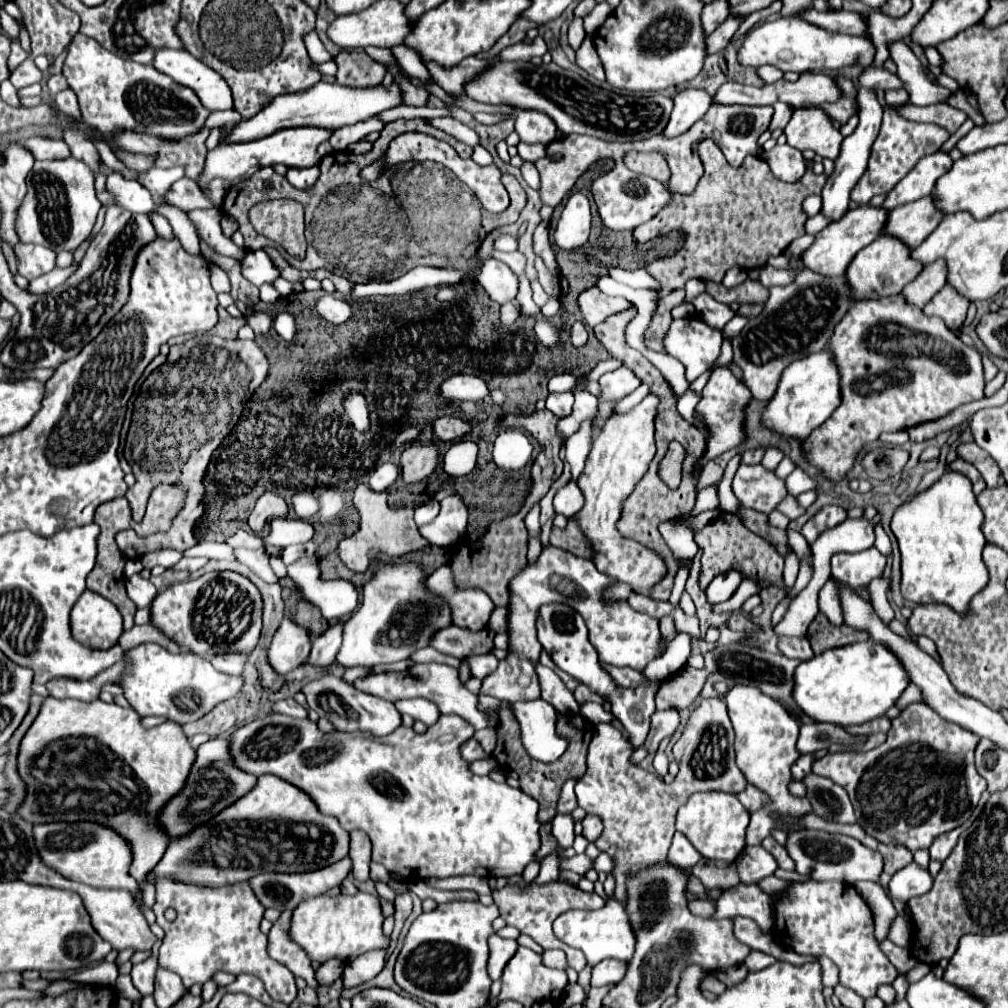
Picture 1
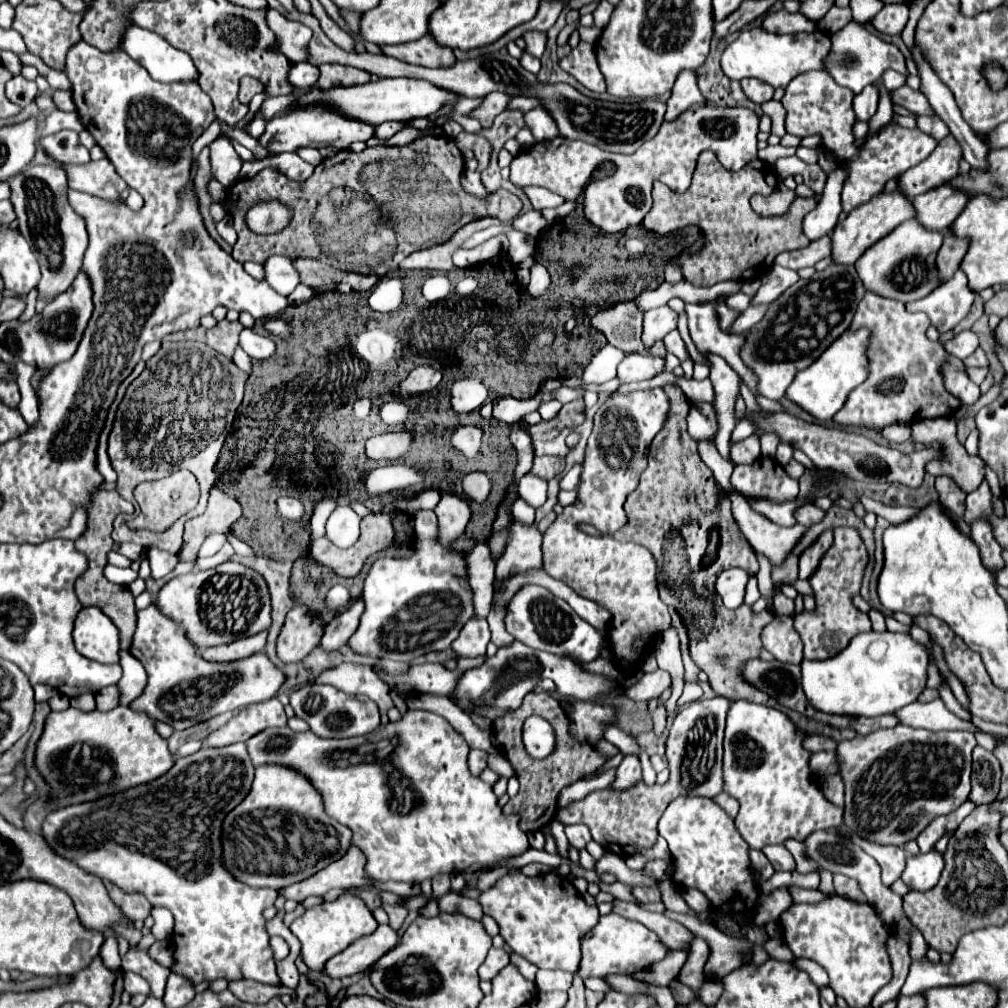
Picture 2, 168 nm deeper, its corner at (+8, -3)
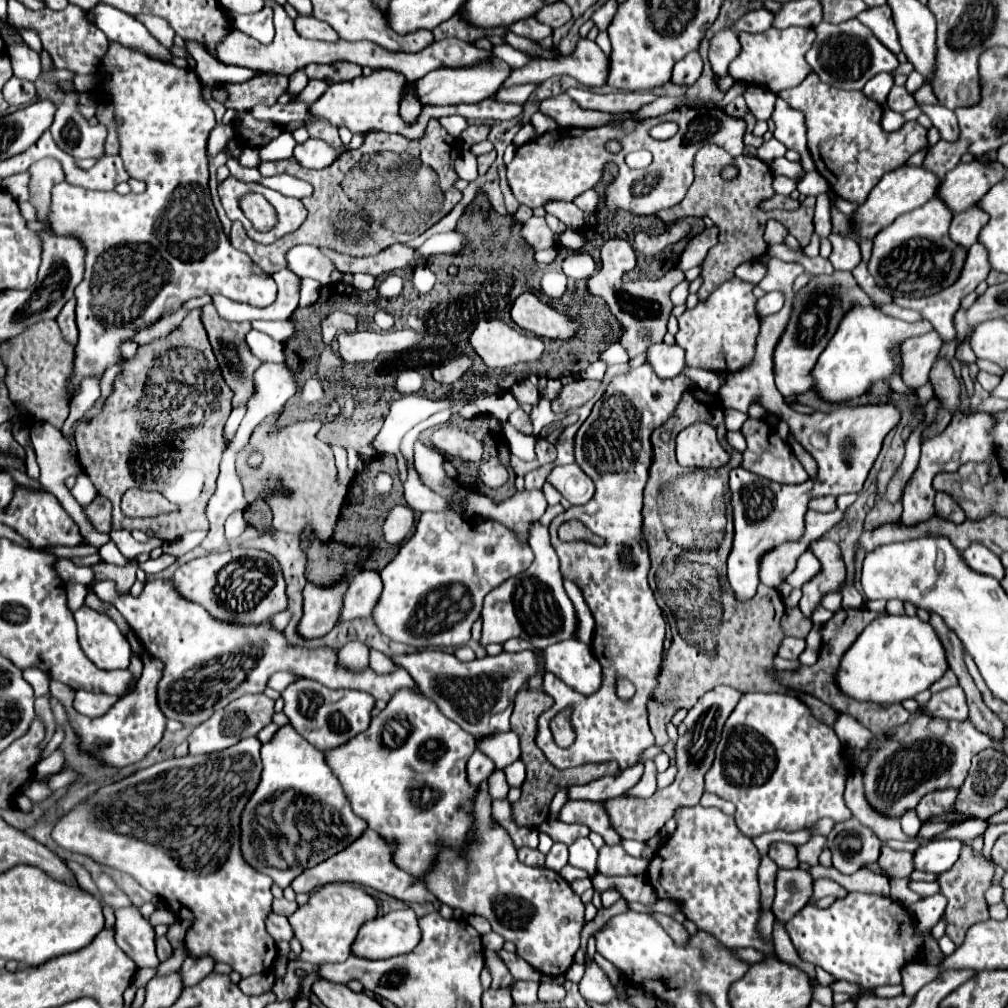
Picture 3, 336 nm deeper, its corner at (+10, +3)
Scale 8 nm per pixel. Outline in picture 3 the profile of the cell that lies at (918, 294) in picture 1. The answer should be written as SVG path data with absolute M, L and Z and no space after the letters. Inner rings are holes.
M978 205L970 207L968 211L956 213L950 225L950 237L962 247L970 247L972 243L978 241L978 235L984 223L988 221L988 217L990 215L986 215L986 211L982 211Z

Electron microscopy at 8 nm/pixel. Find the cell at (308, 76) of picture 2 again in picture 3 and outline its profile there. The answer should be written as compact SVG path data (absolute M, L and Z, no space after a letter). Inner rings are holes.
M191 40L185 41L185 45L190 55L196 61L196 75L202 85L212 85L212 83L240 83L252 79L256 73L246 69L246 67L234 67L234 65L224 65L218 63L212 55L208 55L204 47Z

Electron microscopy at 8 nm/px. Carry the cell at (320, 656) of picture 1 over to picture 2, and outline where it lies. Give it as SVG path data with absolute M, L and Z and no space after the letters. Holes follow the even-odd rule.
M358 599L348 609L336 613L336 617L324 627L324 635L322 635L318 647L330 653L330 651L336 651L342 645L346 645L346 641L352 637L352 633L358 627L358 619L360 619L362 611L364 611L364 605L362 605L362 599Z

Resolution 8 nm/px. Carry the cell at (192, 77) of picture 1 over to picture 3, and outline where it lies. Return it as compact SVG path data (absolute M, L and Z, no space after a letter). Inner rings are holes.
M98 3L96 7L90 9L92 15L92 25L98 27L100 31L104 31L104 35L110 41L116 41L124 47L134 47L134 49L142 49L150 55L156 55L160 59L166 59L170 63L174 63L176 67L186 67L186 61L176 59L170 55L170 51L166 47L162 47L150 33L148 29L136 21L134 17L110 7L110 5L102 5Z

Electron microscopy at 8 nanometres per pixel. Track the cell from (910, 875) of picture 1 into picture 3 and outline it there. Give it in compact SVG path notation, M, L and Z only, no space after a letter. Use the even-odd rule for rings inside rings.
M960 839L930 841L916 851L914 865L920 871L944 873L958 861L958 855L962 853L962 847L964 847L964 841L960 841Z

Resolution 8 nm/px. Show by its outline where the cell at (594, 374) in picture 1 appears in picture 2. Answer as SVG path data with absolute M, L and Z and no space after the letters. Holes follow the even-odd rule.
M658 307L644 313L644 333L642 341L646 347L652 347L658 339L670 333L678 323L678 315L670 307Z

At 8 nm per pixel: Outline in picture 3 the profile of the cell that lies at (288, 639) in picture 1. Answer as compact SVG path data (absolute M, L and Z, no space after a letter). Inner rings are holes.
M348 577L334 587L314 587L306 583L304 587L304 617L298 631L304 639L314 639L326 635L336 623L342 609L342 599L348 587Z

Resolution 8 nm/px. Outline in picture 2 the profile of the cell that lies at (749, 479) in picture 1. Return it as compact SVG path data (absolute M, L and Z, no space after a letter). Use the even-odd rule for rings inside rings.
M768 457L750 465L734 465L730 483L750 501L792 501L798 497L798 481L790 479L778 461Z

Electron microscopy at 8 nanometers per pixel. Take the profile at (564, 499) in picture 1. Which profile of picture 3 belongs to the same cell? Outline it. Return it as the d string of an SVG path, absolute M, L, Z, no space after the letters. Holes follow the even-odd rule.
M576 463L556 465L546 481L554 483L562 497L572 505L584 505L594 495L594 481Z

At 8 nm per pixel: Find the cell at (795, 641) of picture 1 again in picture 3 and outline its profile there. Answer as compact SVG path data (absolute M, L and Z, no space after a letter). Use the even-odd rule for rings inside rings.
M786 637L780 645L778 655L782 659L798 659L800 653L806 649L806 641L804 639L796 639L796 637Z

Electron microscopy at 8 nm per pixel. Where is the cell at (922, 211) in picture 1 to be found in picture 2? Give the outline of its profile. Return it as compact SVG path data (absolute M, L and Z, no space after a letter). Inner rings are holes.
M940 185L912 199L916 219L928 231L946 231L958 213L966 207L968 197L950 185Z

